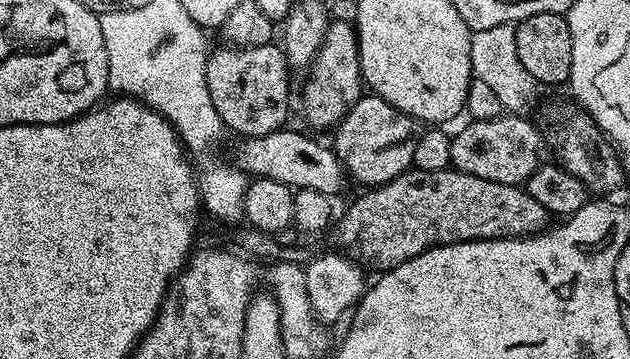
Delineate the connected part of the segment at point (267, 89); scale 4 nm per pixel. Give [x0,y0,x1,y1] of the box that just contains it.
[206,42,292,138]

